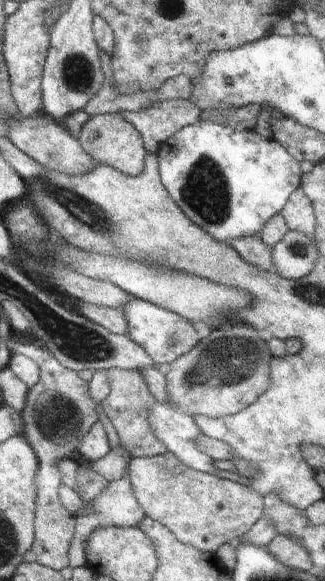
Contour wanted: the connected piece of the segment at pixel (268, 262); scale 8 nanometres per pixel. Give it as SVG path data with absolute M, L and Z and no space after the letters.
M245 236L245 238L237 238L228 243L233 250L241 256L247 264L257 266L265 272L275 271L275 264L273 264L273 250L269 246L263 244L261 236Z

